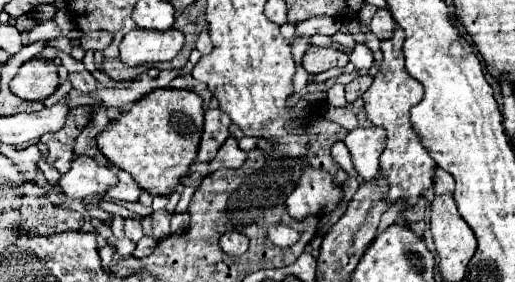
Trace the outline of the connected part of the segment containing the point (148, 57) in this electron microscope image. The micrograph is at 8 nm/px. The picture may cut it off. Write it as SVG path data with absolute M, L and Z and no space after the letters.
M136 28L124 36L120 44L120 60L128 66L172 60L182 50L182 44L184 36L176 28L170 28L166 32L150 32Z

